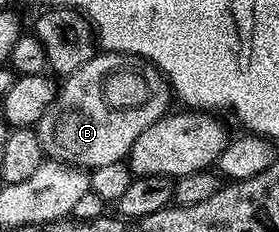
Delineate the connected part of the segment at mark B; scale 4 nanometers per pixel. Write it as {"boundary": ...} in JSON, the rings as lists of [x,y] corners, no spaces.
{"boundary":[[[101,51],[90,62],[86,62],[86,66],[63,77],[51,106],[42,114],[38,131],[45,157],[85,170],[110,166],[110,162],[121,162],[127,157],[134,142],[138,142],[138,134],[150,130],[154,122],[169,115],[168,96],[170,100],[168,81],[147,60],[124,56],[121,52]]]}

